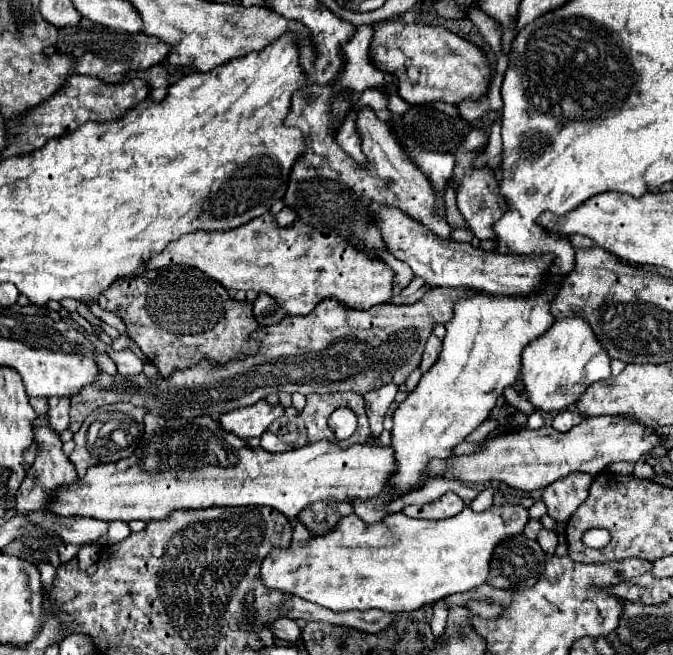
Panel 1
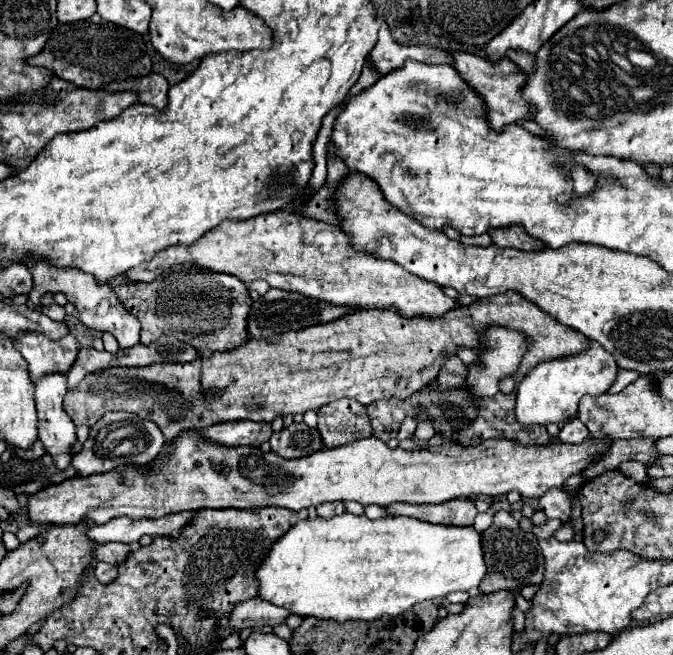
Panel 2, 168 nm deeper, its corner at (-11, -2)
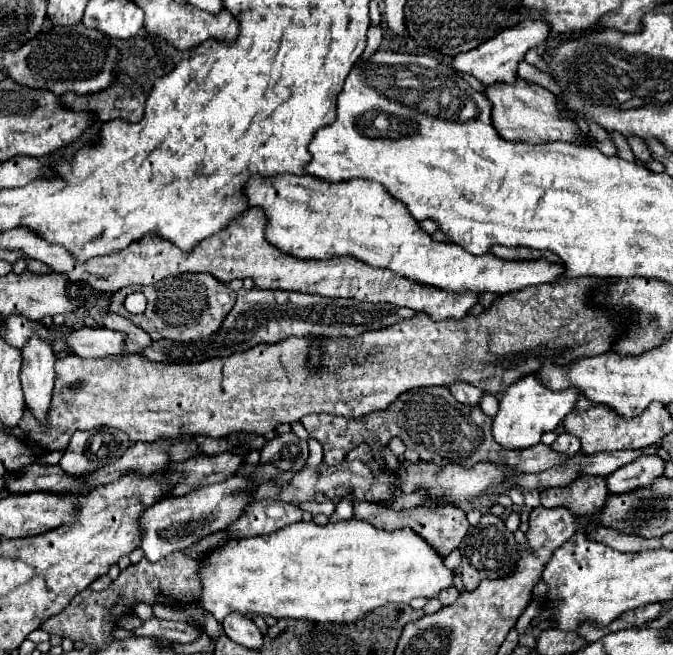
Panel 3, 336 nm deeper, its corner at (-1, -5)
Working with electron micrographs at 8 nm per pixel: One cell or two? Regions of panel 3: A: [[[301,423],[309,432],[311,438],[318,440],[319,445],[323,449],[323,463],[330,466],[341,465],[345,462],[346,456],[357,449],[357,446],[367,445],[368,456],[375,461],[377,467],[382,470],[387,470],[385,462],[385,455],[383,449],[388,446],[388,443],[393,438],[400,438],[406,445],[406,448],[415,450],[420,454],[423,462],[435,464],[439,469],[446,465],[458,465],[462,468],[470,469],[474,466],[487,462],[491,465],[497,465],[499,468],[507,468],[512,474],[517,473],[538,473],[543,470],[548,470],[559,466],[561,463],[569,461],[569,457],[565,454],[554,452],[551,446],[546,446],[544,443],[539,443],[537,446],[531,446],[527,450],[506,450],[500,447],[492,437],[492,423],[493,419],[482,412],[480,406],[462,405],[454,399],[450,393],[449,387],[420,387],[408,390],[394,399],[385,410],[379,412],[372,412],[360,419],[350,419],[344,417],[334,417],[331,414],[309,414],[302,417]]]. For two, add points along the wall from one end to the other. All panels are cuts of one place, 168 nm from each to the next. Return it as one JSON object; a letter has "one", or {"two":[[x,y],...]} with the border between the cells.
{"A":"one"}

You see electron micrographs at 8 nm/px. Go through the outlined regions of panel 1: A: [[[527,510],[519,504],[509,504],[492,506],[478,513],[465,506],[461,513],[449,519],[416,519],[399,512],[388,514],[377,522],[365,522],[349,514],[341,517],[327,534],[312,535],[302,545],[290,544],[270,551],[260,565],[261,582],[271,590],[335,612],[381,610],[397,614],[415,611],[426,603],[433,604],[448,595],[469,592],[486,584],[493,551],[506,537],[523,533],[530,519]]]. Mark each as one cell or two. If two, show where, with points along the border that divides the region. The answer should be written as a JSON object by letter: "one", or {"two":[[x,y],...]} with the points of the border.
{"A":"one"}

